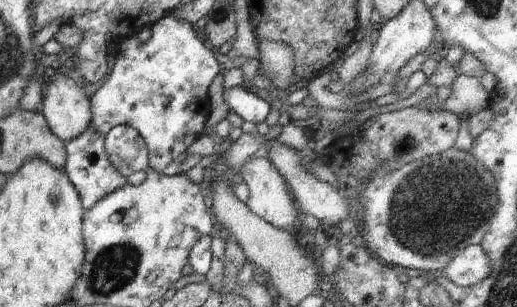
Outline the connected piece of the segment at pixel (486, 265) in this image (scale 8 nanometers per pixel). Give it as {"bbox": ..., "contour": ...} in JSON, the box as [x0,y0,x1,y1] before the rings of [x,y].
{"bbox":[444,245,491,286],"contour":[[[480,245],[467,246],[453,262],[447,264],[444,276],[457,286],[475,286],[491,274],[491,258]]]}

